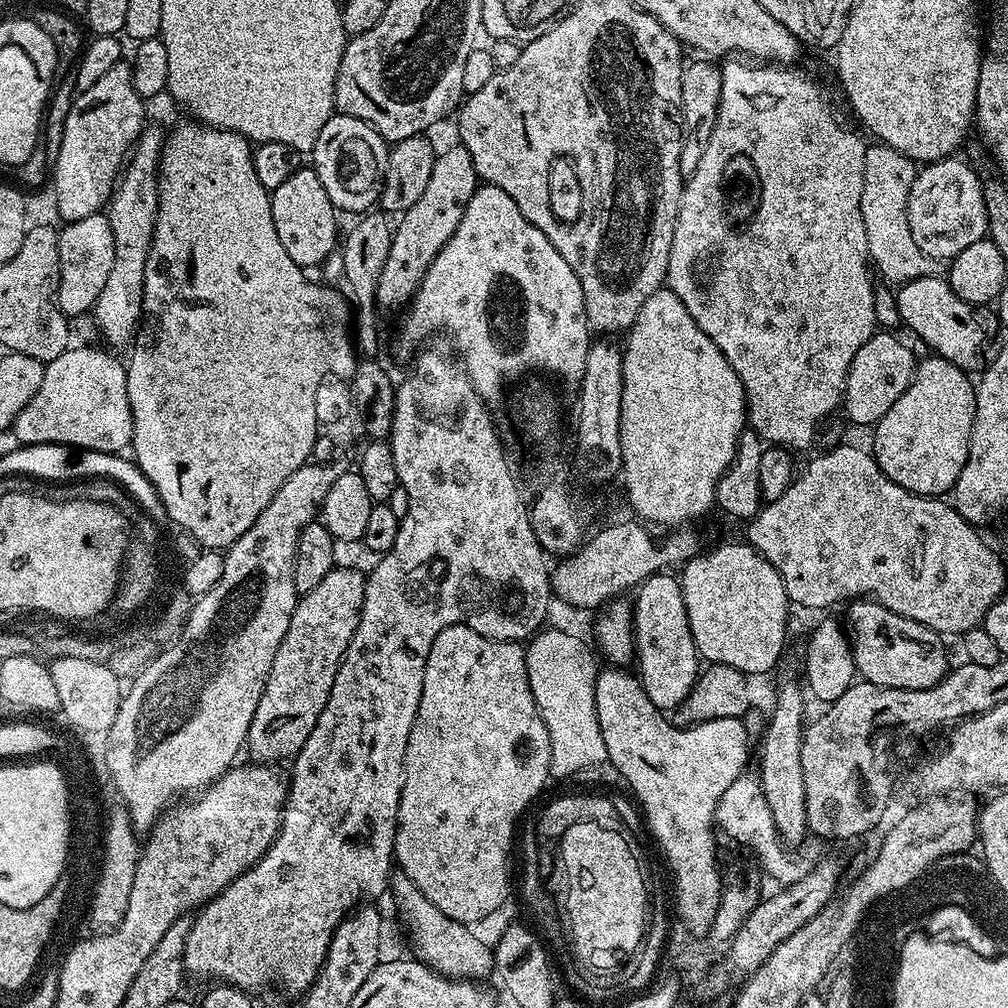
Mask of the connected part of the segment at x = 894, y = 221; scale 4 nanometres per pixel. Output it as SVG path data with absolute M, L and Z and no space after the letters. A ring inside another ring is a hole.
M873 143L864 159L864 185L862 186L862 222L866 226L868 254L875 271L893 280L899 286L908 280L934 276L941 271L941 261L927 257L911 237L907 221L907 199L911 184L918 171L917 161L903 156L887 144Z

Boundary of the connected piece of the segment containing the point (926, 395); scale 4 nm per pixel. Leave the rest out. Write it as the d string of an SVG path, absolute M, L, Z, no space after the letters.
M928 354L925 360L923 357L917 363L916 373L910 386L906 386L902 398L898 398L898 402L894 402L894 406L890 406L890 410L886 410L886 414L882 414L880 421L871 429L871 454L890 482L910 490L915 496L933 498L943 497L955 488L958 474L962 474L962 466L966 466L976 413L976 390L973 381L968 381L968 376L965 369L935 354Z

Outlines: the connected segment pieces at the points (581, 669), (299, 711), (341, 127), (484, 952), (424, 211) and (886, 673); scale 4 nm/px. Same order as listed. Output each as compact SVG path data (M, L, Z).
M551 626L537 632L526 644L524 657L530 690L550 734L550 766L553 777L570 778L575 771L600 764L608 758L594 702L598 656L590 644L589 648L582 637L575 636L564 628Z
M335 567L330 570L330 574L326 574L326 578L322 578L318 586L314 586L314 590L303 593L297 599L290 626L286 630L286 638L282 638L282 646L278 646L278 654L274 654L274 666L270 666L268 681L258 702L258 710L254 710L254 718L250 722L246 752L252 755L249 757L253 761L271 765L273 762L284 762L280 760L287 761L303 750L306 738L310 738L318 722L318 714L322 714L330 698L330 690L334 687L334 678L350 646L350 638L354 638L354 630L358 630L365 579L365 573L358 569Z
M333 114L326 126L322 126L322 134L318 134L316 147L310 153L310 164L318 174L318 182L326 186L333 208L341 213L364 214L380 199L389 151L386 141L366 122Z
M393 871L390 877L390 897L396 903L396 912L400 915L400 920L404 923L404 928L408 931L408 940L416 947L414 952L415 959L421 963L427 964L429 968L438 976L449 976L451 980L470 980L473 982L487 981L487 976L491 977L494 972L494 952L491 947L488 948L475 936L473 929L466 924L460 924L457 920L451 920L446 914L442 914L442 910L438 910L438 906L434 906L434 902L430 902L430 898L426 898L426 894L422 894L422 890L418 890L414 886L414 882L404 872Z
M459 142L453 144L453 148L448 148L445 152L443 149L437 155L434 170L430 170L430 183L426 186L426 194L422 194L422 198L418 198L418 202L414 202L410 210L403 212L399 217L400 225L398 223L395 225L390 246L390 258L386 258L386 266L382 266L382 278L378 282L376 291L376 303L381 309L400 307L403 309L411 301L416 291L420 289L420 283L430 262L434 262L438 250L442 250L442 246L450 242L454 230L458 230L458 222L462 222L462 214L470 198L476 192L478 177L474 170L474 162L470 158L470 150L466 150Z
M857 598L847 608L846 633L851 641L853 662L856 663L856 671L861 681L874 686L890 686L894 690L926 690L950 671L948 652L940 641L943 640L941 633L930 630L930 626L922 626L922 622L902 618L902 614L894 614L894 610L886 610L886 606L875 604L867 598Z

